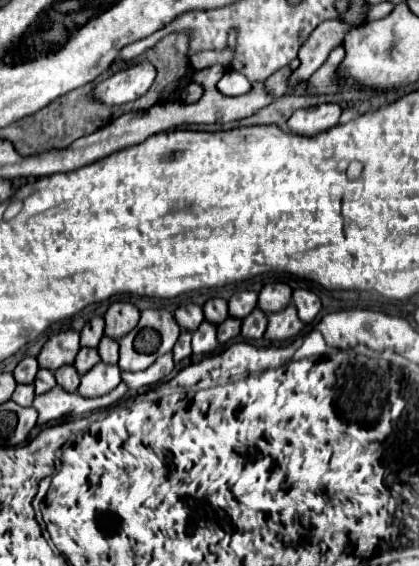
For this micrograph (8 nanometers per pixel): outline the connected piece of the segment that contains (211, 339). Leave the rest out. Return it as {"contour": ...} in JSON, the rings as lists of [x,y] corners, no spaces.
{"contour":[[[203,321],[199,329],[193,333],[193,353],[195,355],[209,355],[217,349],[219,341],[215,335],[215,327],[209,321]]]}

